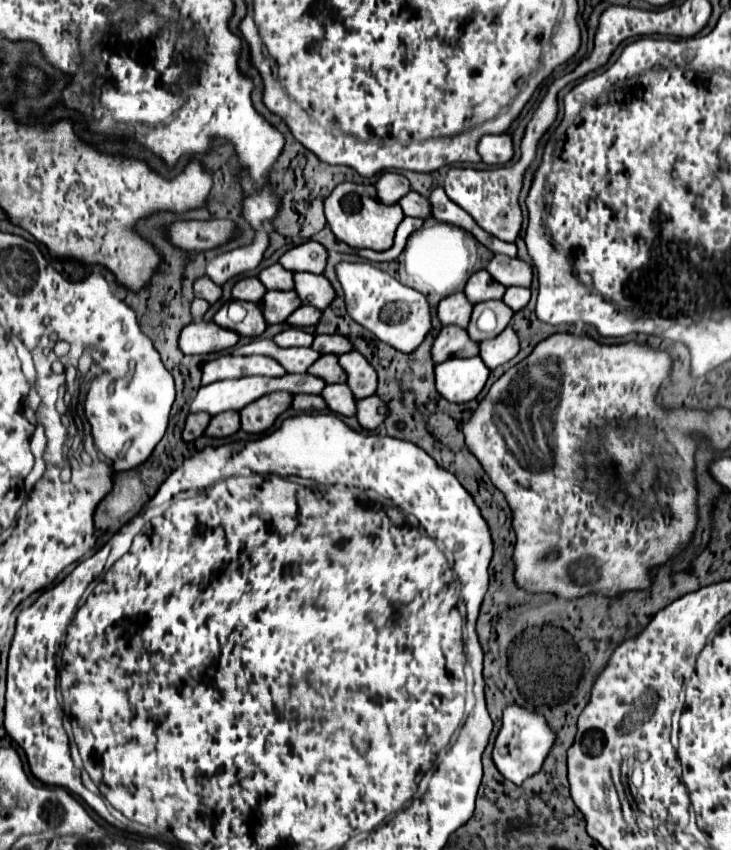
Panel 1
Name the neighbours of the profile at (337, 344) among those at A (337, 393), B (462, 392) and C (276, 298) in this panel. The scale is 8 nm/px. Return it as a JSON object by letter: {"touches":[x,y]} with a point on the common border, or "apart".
{"A":"apart","B":"apart","C":"apart"}

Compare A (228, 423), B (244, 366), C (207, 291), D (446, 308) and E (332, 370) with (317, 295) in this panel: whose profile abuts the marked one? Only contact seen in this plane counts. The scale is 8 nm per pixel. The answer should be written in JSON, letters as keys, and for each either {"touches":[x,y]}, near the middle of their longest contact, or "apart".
{"A":"apart","B":"apart","C":"apart","D":"apart","E":"apart"}

